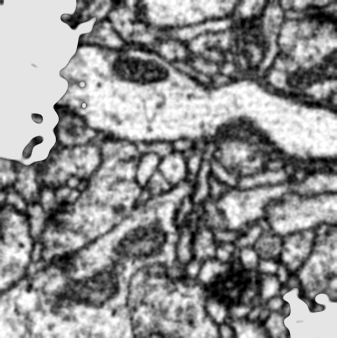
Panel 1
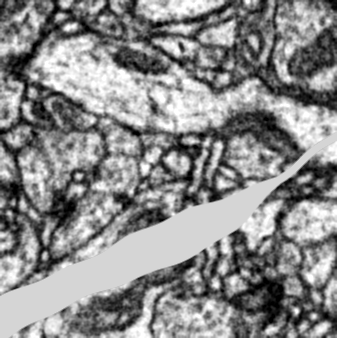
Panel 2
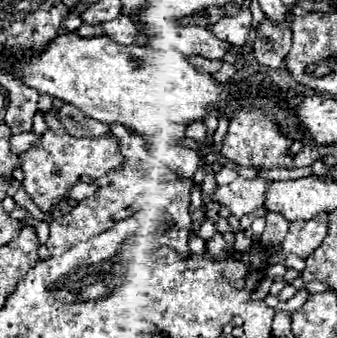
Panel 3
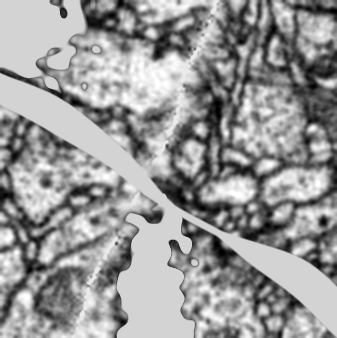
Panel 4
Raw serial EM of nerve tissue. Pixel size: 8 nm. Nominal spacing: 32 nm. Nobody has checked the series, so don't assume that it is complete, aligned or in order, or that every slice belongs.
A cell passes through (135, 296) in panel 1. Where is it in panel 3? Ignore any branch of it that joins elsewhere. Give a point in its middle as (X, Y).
(191, 299)

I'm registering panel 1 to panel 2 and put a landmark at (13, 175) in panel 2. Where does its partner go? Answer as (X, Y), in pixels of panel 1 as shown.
(5, 176)

